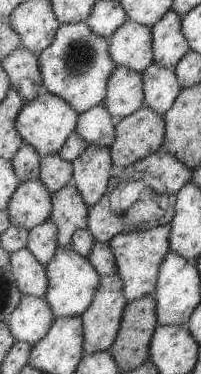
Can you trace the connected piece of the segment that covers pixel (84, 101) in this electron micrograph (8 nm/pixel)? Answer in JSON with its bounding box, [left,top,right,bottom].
[39,22,119,115]

